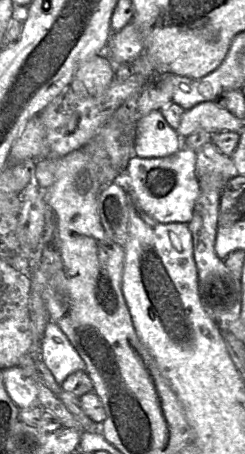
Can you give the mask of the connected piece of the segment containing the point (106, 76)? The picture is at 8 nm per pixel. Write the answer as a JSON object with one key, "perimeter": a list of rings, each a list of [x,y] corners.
{"perimeter":[[[103,54],[80,63],[74,77],[82,82],[90,95],[98,96],[109,87],[114,76],[113,64]]]}

